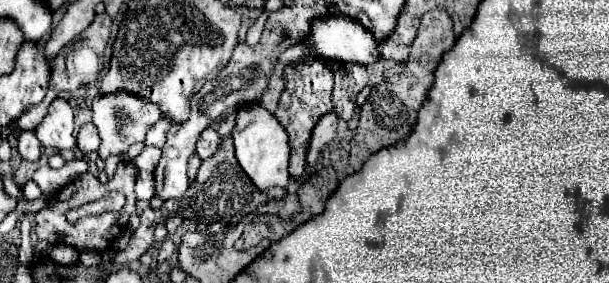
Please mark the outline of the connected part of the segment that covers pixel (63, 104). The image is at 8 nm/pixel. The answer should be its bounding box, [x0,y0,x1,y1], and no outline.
[35,97,98,176]

